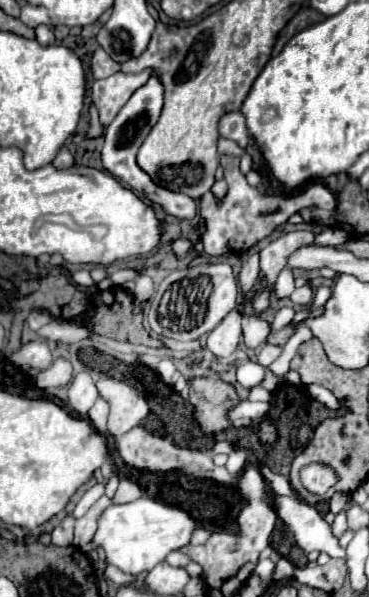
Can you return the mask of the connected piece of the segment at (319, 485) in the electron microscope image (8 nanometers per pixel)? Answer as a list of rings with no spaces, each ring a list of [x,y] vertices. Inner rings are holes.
[[[310,463],[302,467],[300,481],[312,495],[324,495],[338,481],[338,475],[324,463]]]

